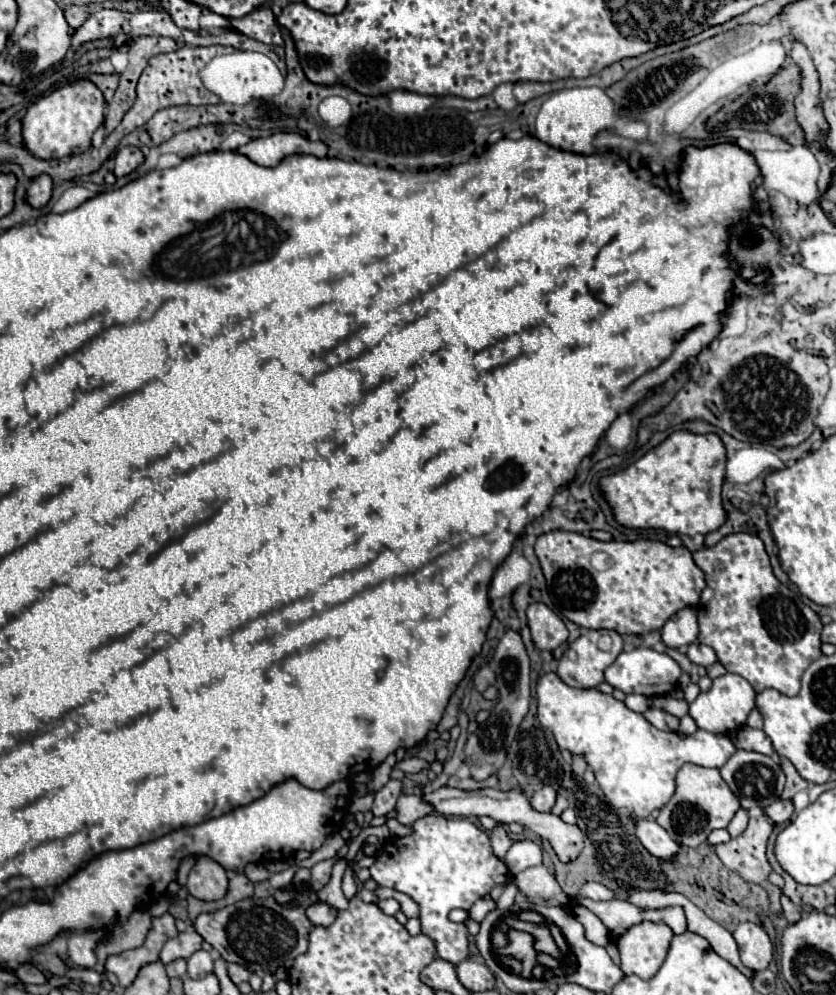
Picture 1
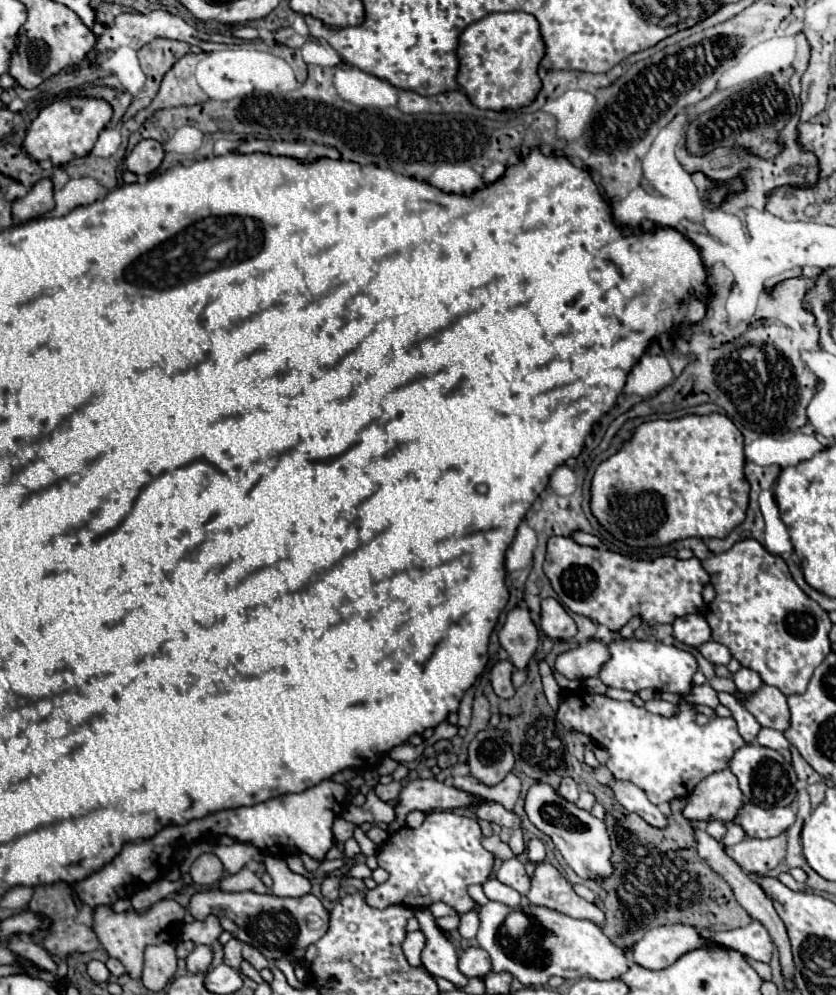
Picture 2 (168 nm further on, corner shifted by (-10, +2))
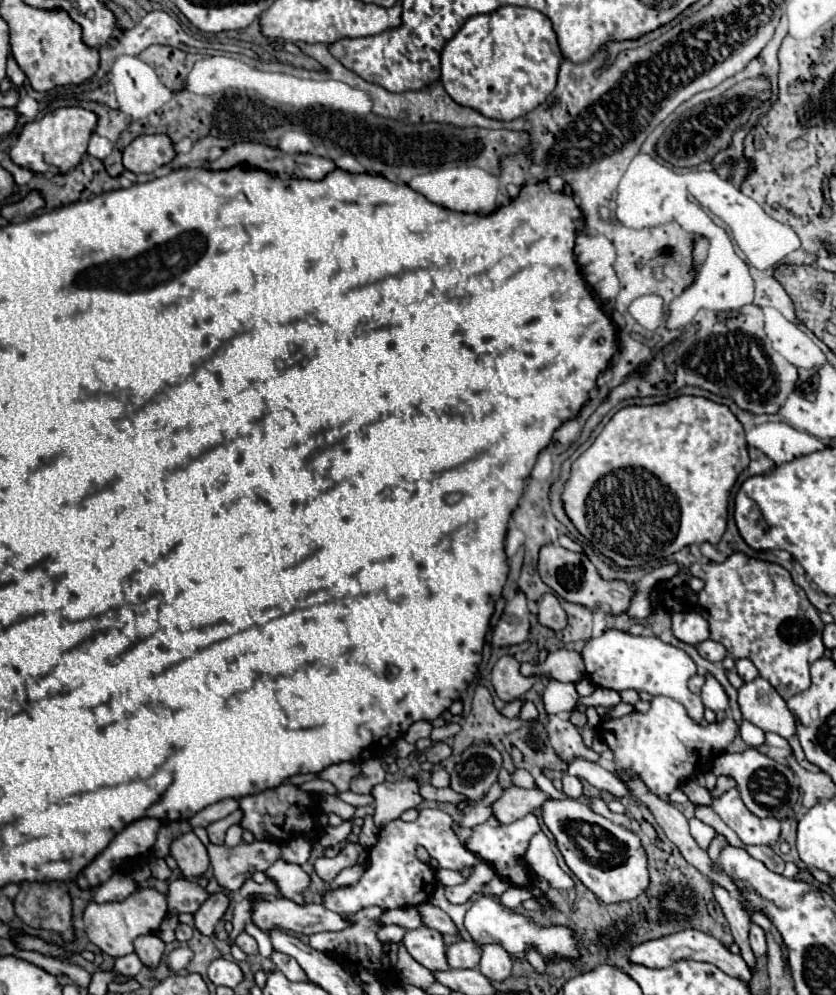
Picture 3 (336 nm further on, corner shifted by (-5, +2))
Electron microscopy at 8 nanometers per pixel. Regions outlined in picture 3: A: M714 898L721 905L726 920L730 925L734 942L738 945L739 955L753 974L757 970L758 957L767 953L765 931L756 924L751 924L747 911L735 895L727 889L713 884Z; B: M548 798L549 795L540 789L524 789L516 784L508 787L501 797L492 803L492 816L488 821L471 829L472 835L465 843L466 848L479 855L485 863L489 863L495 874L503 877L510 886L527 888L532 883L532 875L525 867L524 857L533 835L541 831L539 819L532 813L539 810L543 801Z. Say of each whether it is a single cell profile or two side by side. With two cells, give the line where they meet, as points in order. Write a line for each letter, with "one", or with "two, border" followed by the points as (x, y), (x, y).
A: two, border (751, 924), (748, 930), (748, 942), (756, 958)
B: two, border (531, 814), (522, 816), (508, 824), (504, 824), (492, 816)

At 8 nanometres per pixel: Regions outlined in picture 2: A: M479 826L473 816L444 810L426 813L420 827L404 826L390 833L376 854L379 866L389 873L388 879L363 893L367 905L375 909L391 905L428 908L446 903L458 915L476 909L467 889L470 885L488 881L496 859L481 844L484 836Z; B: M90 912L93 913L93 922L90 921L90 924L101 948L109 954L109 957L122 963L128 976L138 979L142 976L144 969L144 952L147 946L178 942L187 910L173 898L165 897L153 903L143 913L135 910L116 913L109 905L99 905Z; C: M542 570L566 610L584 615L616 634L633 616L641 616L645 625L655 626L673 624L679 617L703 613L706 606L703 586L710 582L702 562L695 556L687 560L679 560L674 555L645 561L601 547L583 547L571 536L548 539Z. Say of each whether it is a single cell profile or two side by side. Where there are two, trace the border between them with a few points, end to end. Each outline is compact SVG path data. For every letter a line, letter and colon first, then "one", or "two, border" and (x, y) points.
A: one
B: one
C: one

